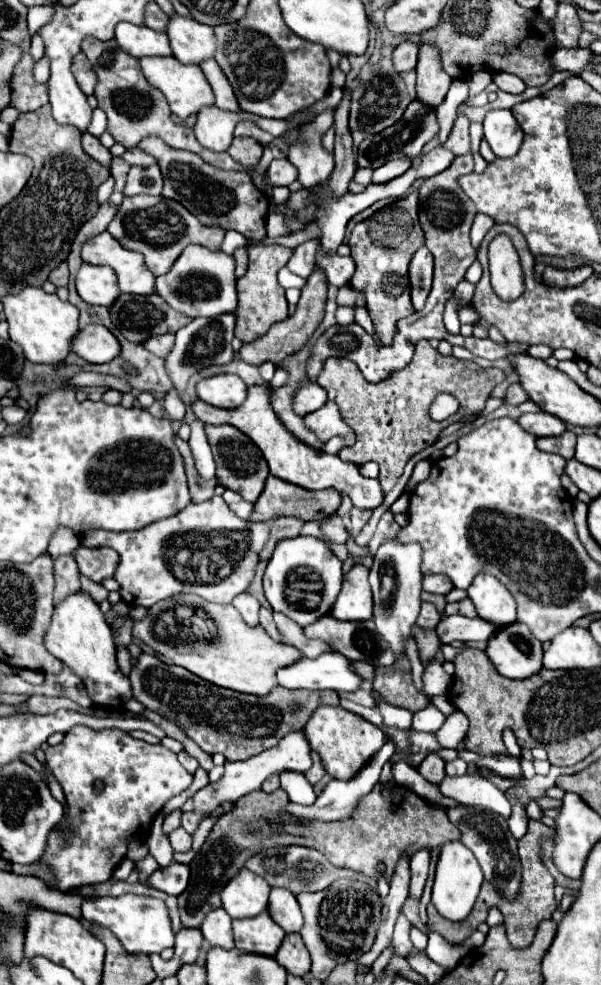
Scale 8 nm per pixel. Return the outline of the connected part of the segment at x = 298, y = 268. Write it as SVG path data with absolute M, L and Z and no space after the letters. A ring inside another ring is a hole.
M309 239L309 241L297 245L293 249L293 255L291 255L289 263L287 263L289 271L307 279L313 273L313 269L315 269L317 247L319 247L319 239Z

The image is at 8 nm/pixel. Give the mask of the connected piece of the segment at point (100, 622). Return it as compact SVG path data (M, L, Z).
M77 593L61 601L53 611L51 627L45 633L45 647L51 655L61 659L77 677L81 677L89 699L95 705L113 707L123 701L133 699L133 691L127 675L121 673L115 657L115 637L111 627L107 625L99 605L87 595Z

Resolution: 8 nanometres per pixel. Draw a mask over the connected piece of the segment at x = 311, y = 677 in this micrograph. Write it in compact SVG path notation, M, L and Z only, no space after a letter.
M329 651L317 659L299 659L297 663L277 671L281 687L287 689L331 689L357 691L361 689L361 675L353 669L353 661L345 655Z

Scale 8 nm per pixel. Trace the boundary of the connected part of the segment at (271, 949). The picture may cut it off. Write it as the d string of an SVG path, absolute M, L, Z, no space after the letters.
M267 911L255 919L233 921L233 935L237 949L271 957L285 939L285 931L269 917Z

